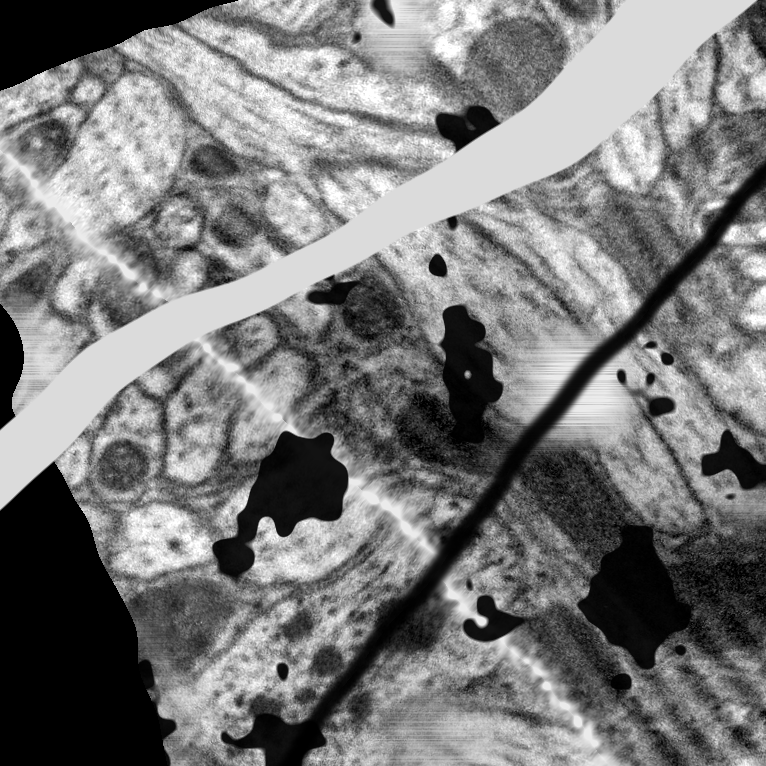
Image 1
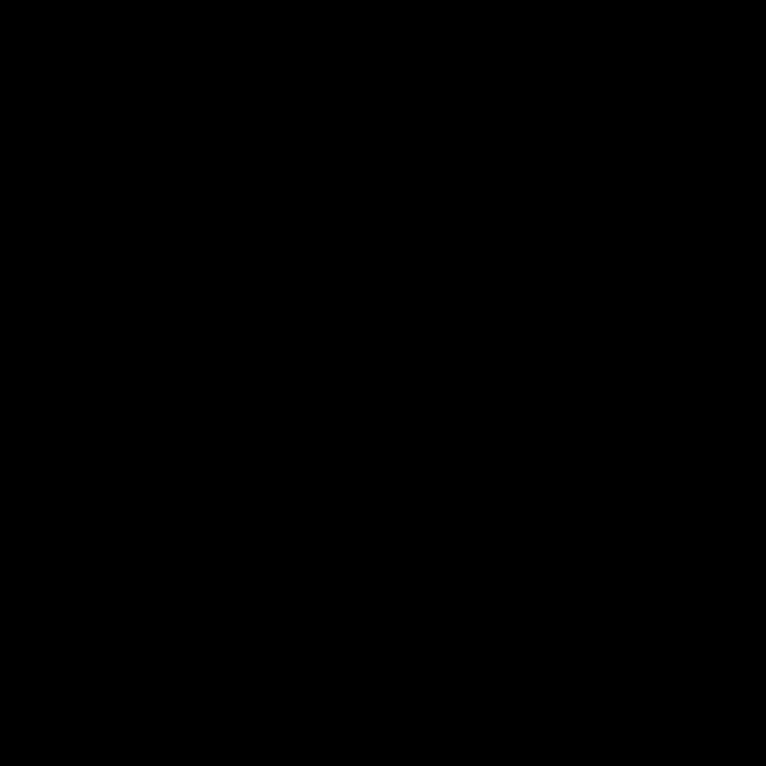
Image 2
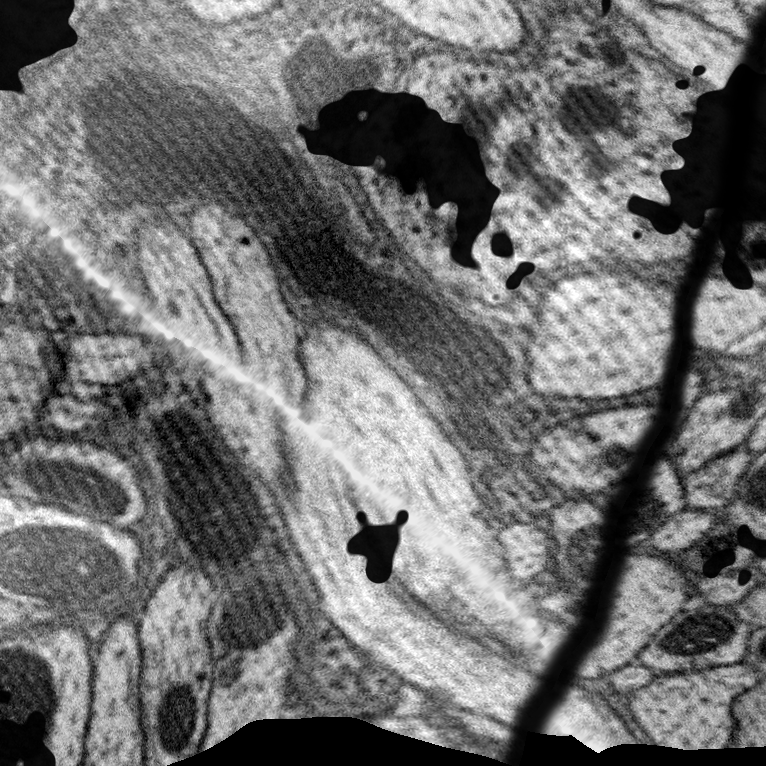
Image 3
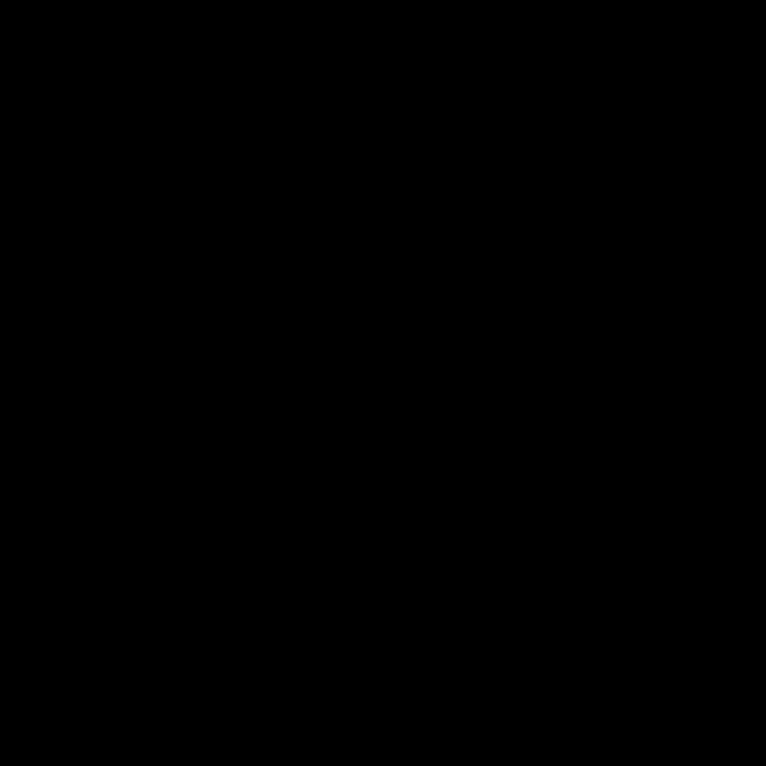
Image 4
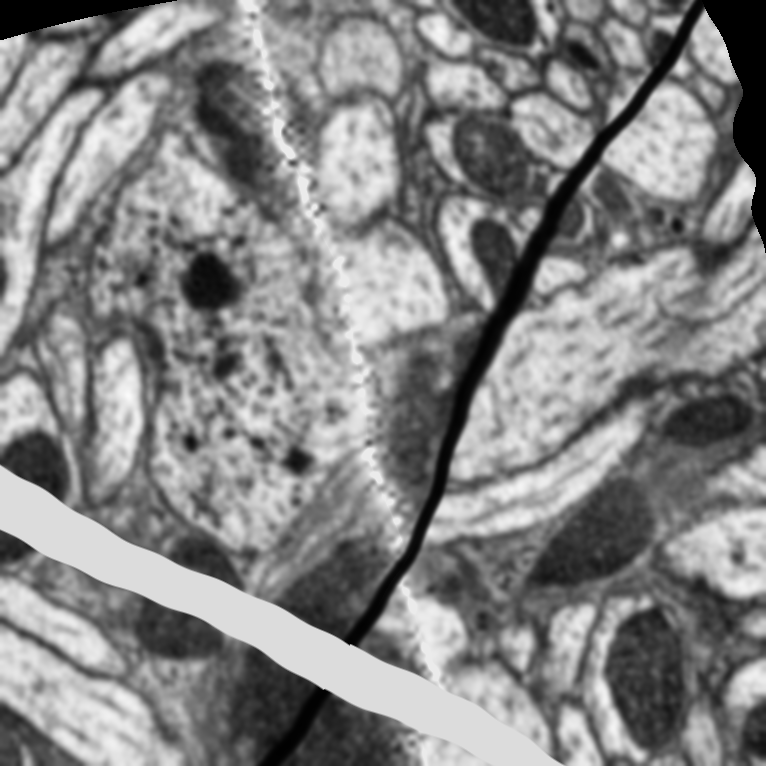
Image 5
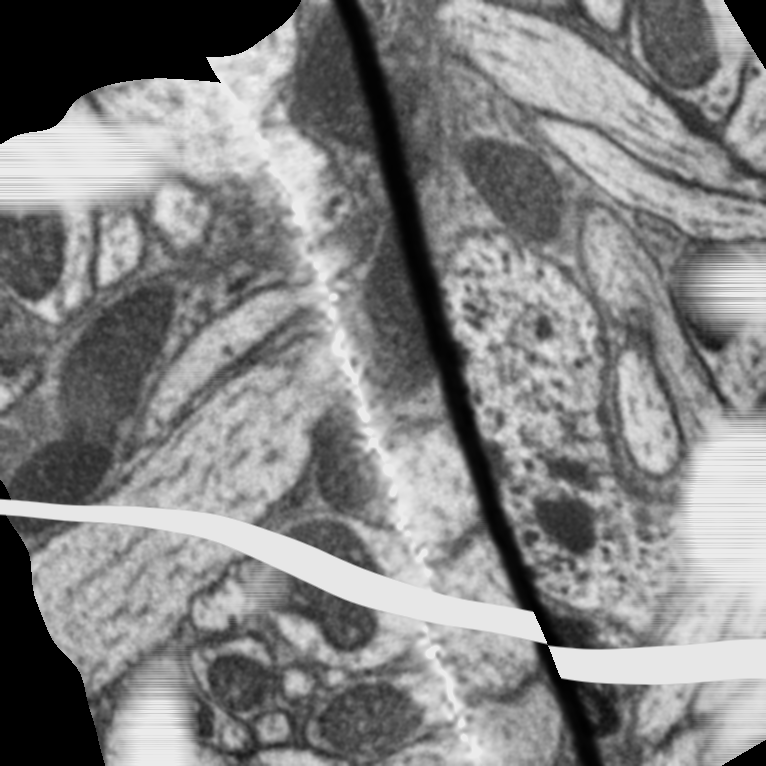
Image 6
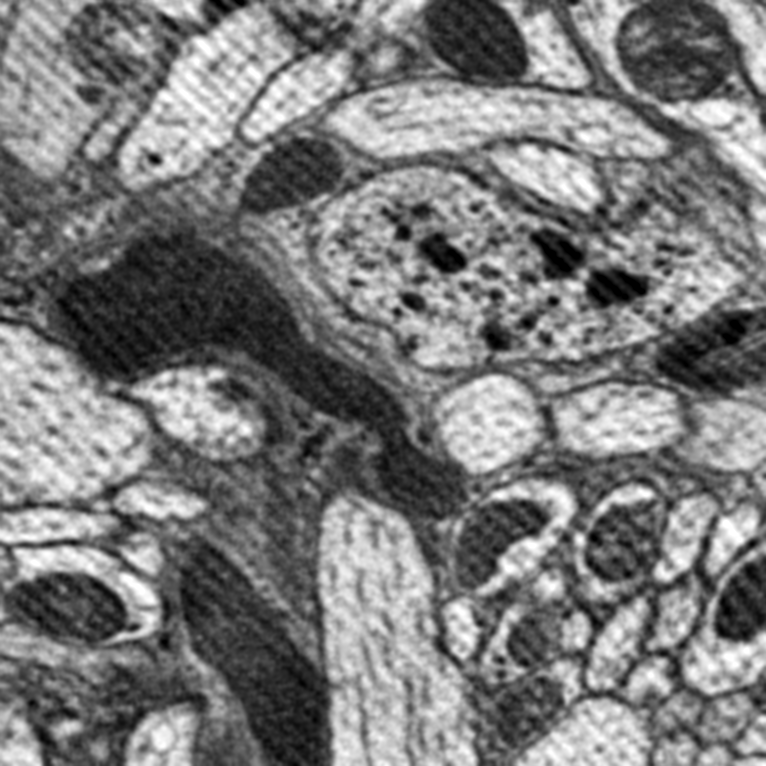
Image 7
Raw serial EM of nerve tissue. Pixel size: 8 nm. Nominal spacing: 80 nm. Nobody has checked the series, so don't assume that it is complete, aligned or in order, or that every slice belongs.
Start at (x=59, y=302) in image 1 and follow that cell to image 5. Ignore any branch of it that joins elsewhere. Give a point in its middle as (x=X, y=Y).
(x=560, y=79)

